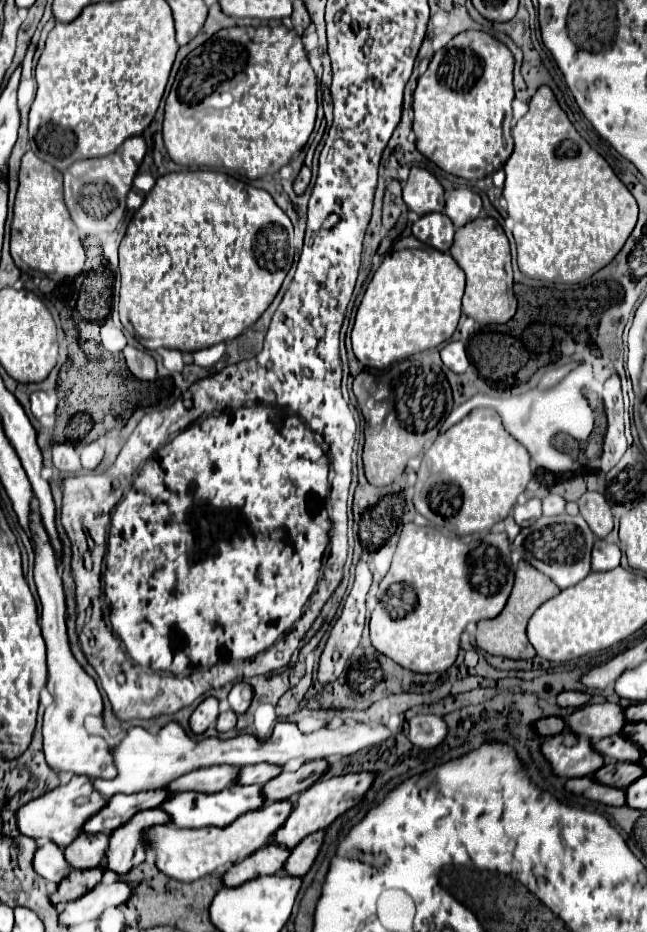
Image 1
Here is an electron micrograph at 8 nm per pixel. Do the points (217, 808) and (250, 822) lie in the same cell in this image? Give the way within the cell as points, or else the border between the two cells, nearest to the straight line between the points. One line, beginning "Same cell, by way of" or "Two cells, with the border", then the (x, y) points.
Two cells, with the border (172, 822), (177, 827), (182, 827), (183, 829), (200, 829), (201, 827), (208, 826), (226, 827), (231, 825), (241, 815), (264, 808), (266, 800)

